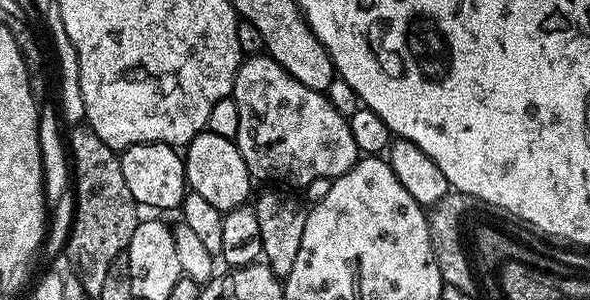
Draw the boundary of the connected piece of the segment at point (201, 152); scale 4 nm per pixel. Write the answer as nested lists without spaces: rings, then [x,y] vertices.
[[[205,128],[188,141],[182,157],[186,186],[191,193],[203,196],[209,204],[214,204],[214,208],[222,212],[243,206],[249,201],[248,193],[254,187],[254,179],[248,173],[246,160],[233,139],[218,136]]]

